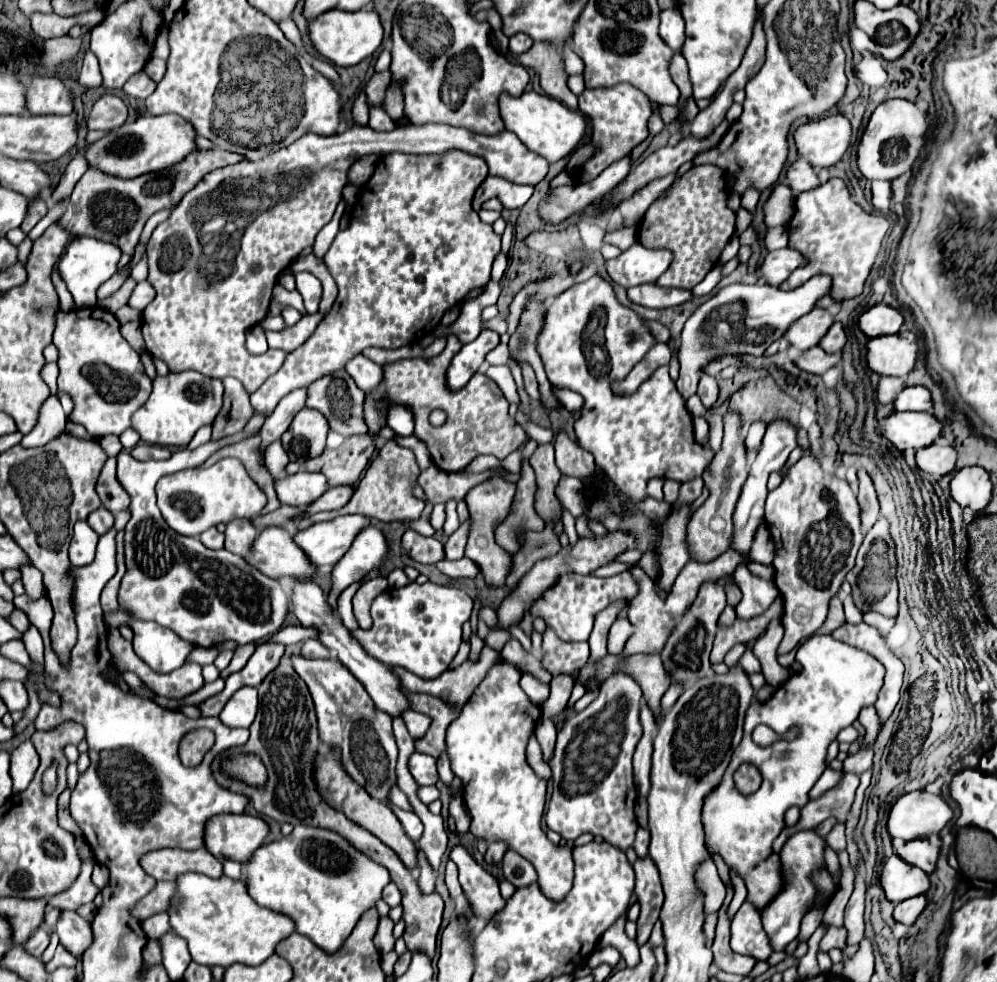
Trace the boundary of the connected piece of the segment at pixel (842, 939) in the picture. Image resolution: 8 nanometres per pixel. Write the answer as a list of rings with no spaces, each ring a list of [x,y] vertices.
[[[830,926],[828,928],[828,934],[822,938],[820,942],[820,950],[828,952],[830,948],[840,948],[840,950],[846,950],[848,946],[848,934],[846,934],[846,928],[836,928],[836,926]]]

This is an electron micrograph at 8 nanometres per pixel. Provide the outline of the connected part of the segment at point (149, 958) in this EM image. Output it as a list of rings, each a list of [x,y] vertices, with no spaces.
[[[150,940],[144,946],[144,966],[154,966],[154,964],[162,964],[162,948],[156,940]]]

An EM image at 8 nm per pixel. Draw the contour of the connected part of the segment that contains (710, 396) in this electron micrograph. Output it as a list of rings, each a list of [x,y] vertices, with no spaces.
[[[704,372],[704,376],[700,376],[700,382],[698,382],[698,396],[702,400],[702,404],[706,408],[712,408],[712,404],[716,402],[718,398],[718,384],[716,384],[716,378],[708,376]]]

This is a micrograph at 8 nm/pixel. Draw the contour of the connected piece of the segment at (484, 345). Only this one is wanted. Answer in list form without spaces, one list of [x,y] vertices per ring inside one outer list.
[[[482,330],[472,344],[464,344],[446,370],[446,388],[452,392],[464,388],[466,382],[470,382],[470,378],[482,368],[486,354],[496,348],[498,342],[500,336],[496,332]]]

